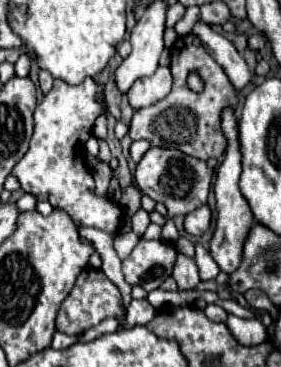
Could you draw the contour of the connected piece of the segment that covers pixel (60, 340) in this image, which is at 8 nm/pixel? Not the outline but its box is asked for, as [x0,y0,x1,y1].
[52,332,78,350]

